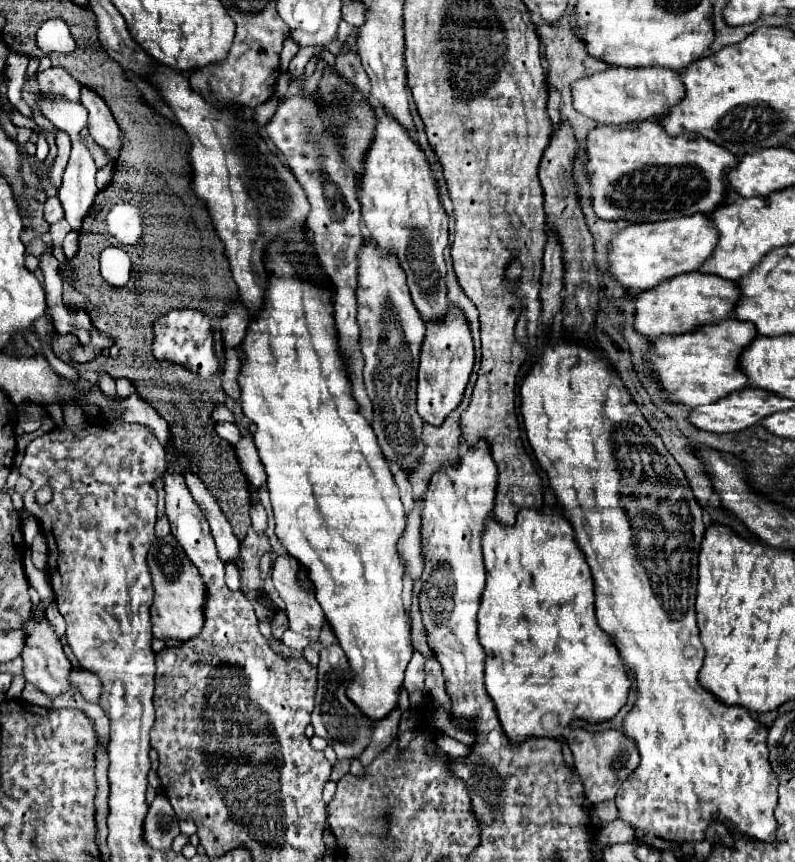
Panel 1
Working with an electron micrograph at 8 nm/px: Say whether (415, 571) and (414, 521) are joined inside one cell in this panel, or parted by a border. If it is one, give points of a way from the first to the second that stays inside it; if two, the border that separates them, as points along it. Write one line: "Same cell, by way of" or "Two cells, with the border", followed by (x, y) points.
Same cell, by way of (410, 546)

